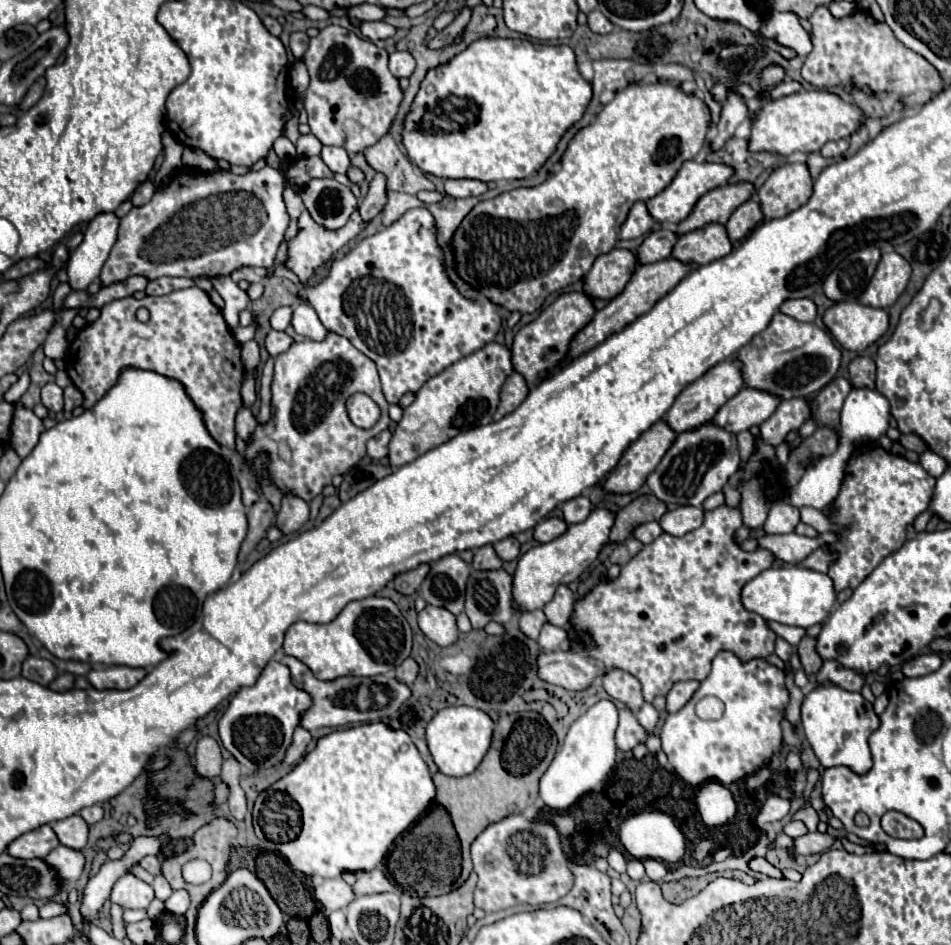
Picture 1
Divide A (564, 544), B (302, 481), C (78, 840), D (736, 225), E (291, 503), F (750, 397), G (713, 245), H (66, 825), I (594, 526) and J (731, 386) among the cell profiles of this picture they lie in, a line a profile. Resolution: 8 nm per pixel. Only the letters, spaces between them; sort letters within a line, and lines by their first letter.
A I
B
C H
D
E
F
G
J

